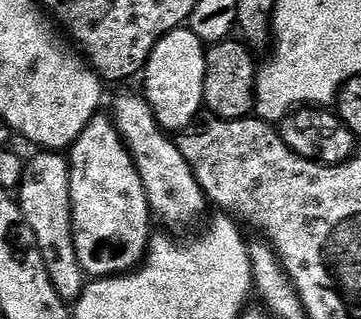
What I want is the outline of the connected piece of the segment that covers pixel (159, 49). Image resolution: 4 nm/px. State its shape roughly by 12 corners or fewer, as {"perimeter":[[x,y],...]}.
{"perimeter":[[187,26],[153,46],[141,88],[164,132],[205,108],[207,48]]}

